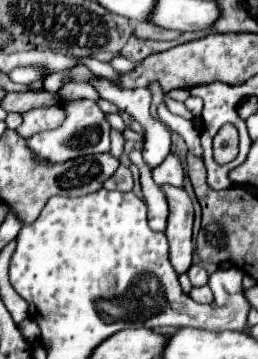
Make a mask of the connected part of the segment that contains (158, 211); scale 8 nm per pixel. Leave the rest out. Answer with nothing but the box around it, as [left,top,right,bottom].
[134,159,168,231]

